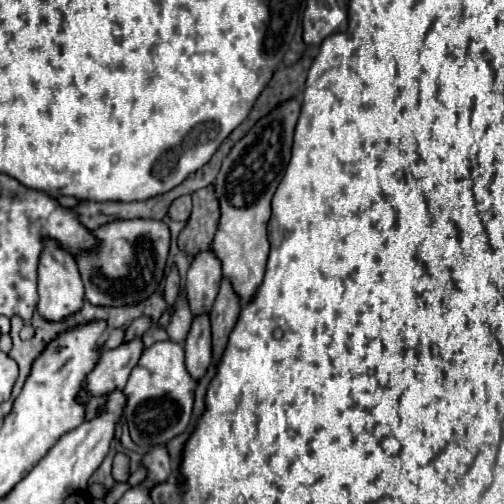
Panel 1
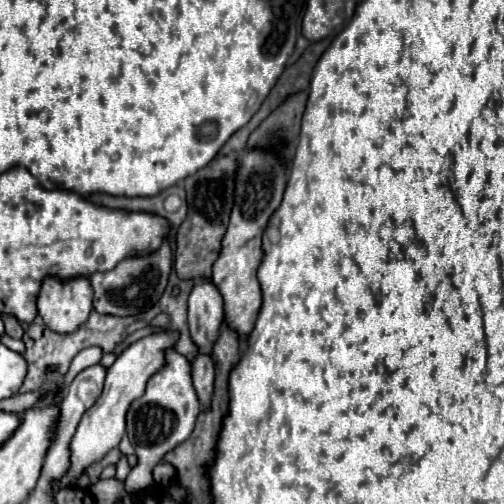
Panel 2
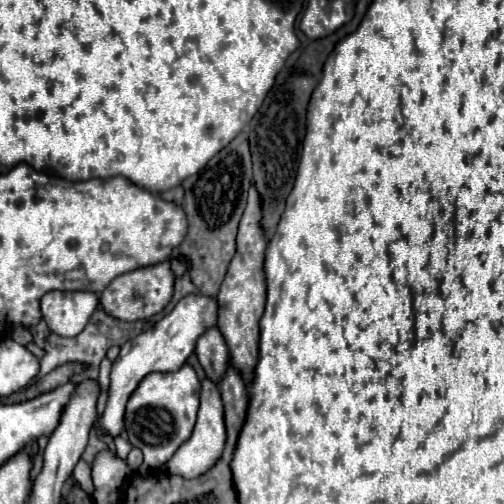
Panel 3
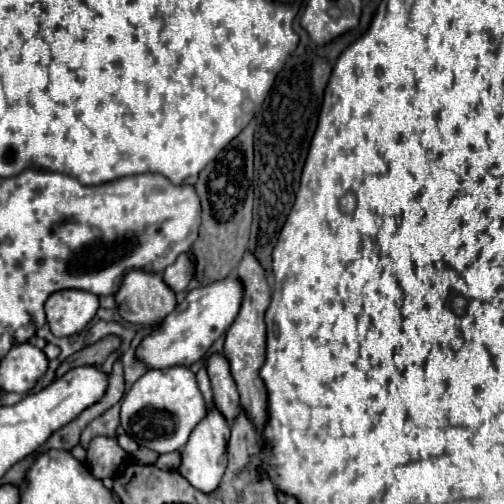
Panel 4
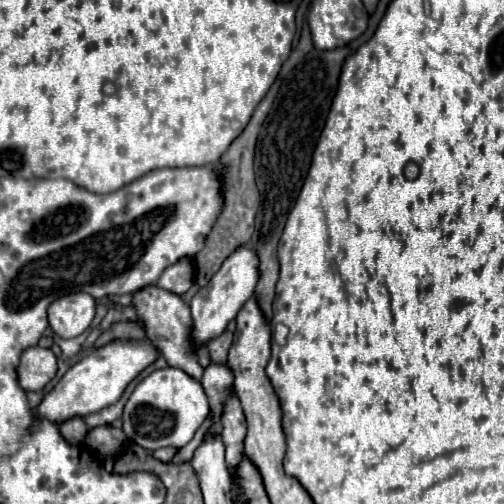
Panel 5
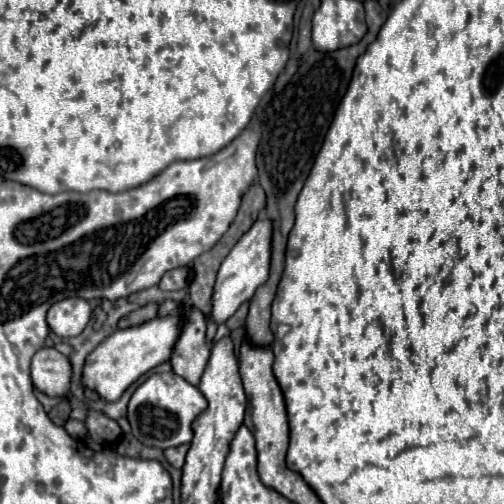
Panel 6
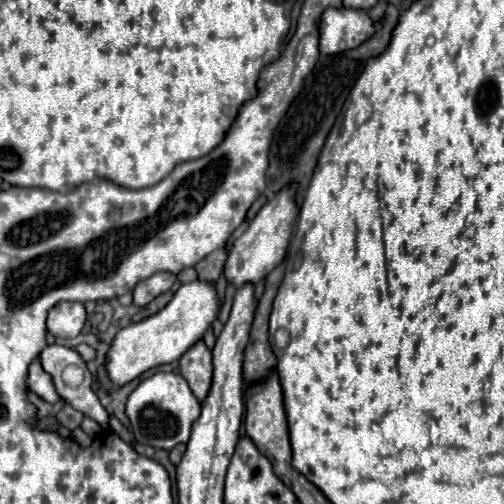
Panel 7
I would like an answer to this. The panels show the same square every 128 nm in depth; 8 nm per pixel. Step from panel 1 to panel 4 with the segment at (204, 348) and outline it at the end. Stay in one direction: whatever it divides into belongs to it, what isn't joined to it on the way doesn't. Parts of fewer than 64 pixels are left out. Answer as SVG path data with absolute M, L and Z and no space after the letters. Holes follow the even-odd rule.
M212 410L192 430L188 444L182 448L182 464L180 464L178 472L200 492L214 492L218 488L218 484L224 476L224 470L226 470L226 464L228 464L228 456L226 456L228 440L230 440L230 426L228 426L226 418L218 410Z

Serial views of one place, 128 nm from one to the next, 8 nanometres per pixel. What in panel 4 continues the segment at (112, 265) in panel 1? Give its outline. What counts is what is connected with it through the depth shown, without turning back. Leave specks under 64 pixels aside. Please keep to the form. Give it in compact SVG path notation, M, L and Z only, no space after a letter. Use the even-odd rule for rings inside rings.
M132 270L116 292L116 304L124 320L156 326L176 308L176 296L164 284L160 274Z

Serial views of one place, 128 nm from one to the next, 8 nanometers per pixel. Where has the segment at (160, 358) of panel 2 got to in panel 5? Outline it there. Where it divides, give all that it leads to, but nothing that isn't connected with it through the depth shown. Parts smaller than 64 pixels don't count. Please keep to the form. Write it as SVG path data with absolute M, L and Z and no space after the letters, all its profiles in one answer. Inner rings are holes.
M246 244L246 246L238 246L220 266L220 270L212 276L210 284L206 288L200 288L196 292L196 296L190 302L192 308L192 318L194 318L194 330L192 330L192 338L196 344L202 342L210 342L212 338L220 336L228 322L236 318L238 310L244 306L244 302L254 294L256 282L260 278L260 268L258 268L258 260L256 260L256 252Z

